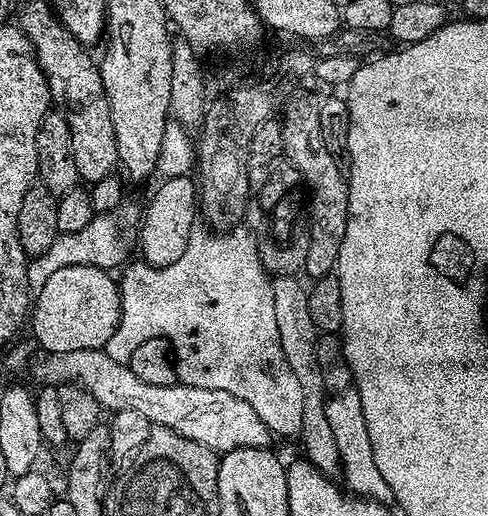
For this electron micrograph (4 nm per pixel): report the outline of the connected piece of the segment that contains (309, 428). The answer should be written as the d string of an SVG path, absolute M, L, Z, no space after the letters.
M297 276L272 277L271 294L275 294L275 326L279 326L279 346L283 346L283 358L287 358L287 366L291 366L291 374L295 374L295 379L303 386L303 422L301 423L299 441L301 440L301 448L305 451L302 452L304 459L316 466L324 476L333 478L341 472L339 446L335 446L335 434L331 431L331 424L327 422L327 414L325 413L327 393L323 374L319 371L319 358L317 357L319 331L311 320L308 305L309 288L306 285L301 285L299 281Z

